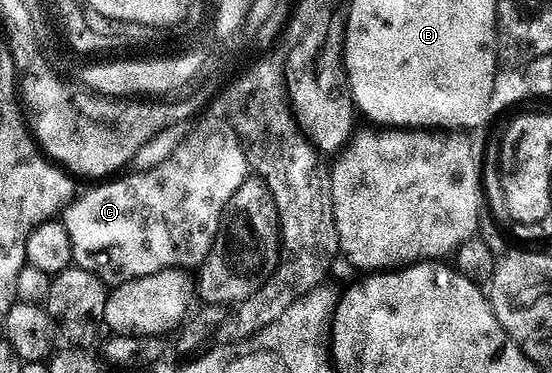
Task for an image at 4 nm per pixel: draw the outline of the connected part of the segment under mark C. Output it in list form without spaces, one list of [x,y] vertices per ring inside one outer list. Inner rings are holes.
[[[219,126],[200,128],[188,144],[183,147],[178,145],[164,163],[149,170],[133,171],[132,174],[120,174],[93,183],[93,188],[85,192],[83,189],[65,206],[62,213],[64,229],[66,234],[70,234],[73,265],[90,270],[106,286],[125,284],[164,268],[192,270],[203,264],[218,234],[226,202],[230,202],[234,190],[238,190],[238,186],[249,179],[232,132]]]

